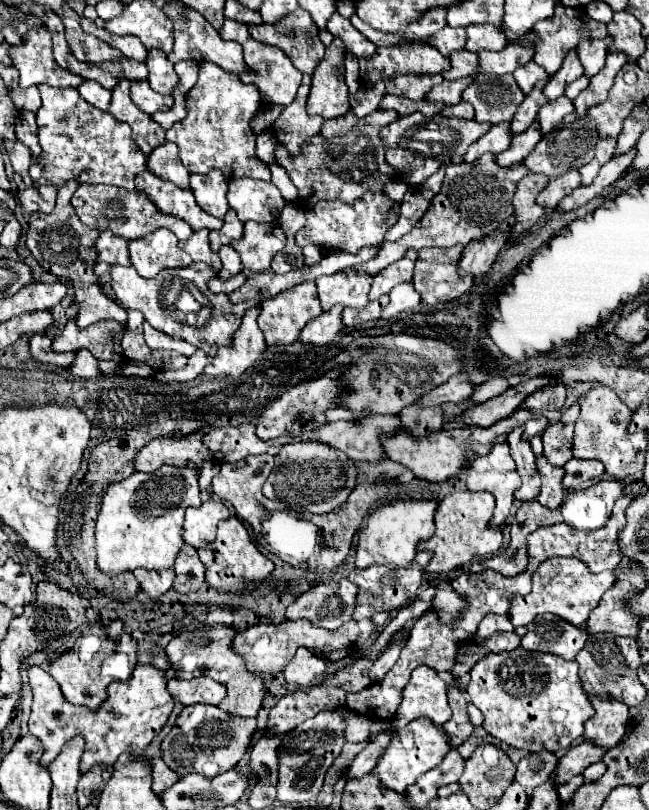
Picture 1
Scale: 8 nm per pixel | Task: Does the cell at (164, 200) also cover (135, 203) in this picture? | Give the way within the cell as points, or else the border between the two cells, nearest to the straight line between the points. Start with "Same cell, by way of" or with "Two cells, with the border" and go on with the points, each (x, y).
Two cells, with the border (135, 188), (145, 194), (149, 202), (152, 202), (153, 206), (156, 206), (157, 210), (161, 211), (161, 214), (173, 215), (175, 217)

